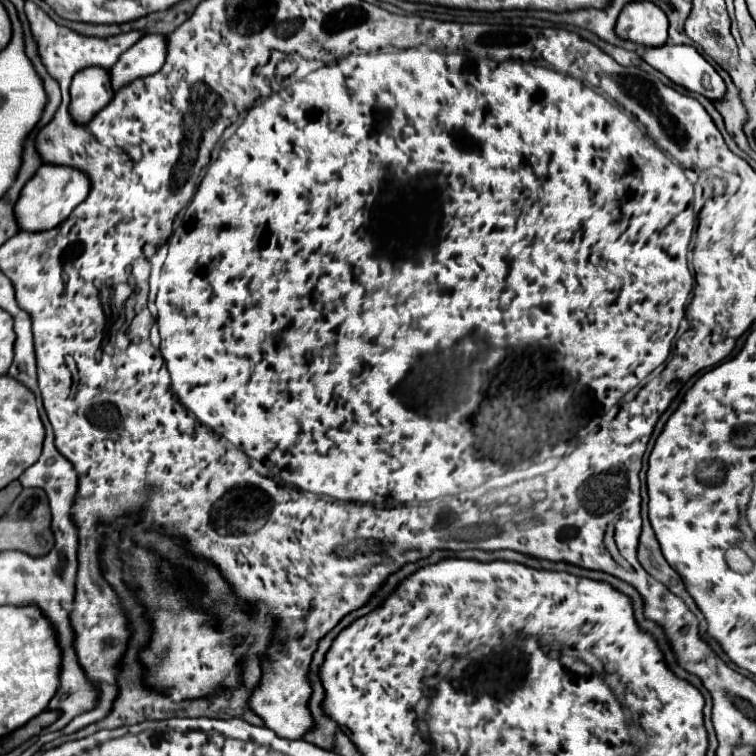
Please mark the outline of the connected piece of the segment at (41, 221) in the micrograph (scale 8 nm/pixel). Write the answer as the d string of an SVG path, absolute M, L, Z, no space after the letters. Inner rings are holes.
M44 163L38 173L24 185L18 203L14 205L16 221L22 231L44 231L62 223L76 205L80 205L90 193L90 177L74 167Z

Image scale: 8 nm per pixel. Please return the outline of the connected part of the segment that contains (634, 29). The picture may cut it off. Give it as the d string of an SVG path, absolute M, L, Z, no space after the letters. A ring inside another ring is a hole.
M632 1L626 9L622 9L616 23L616 33L622 39L646 47L664 45L668 41L668 17L650 1Z

